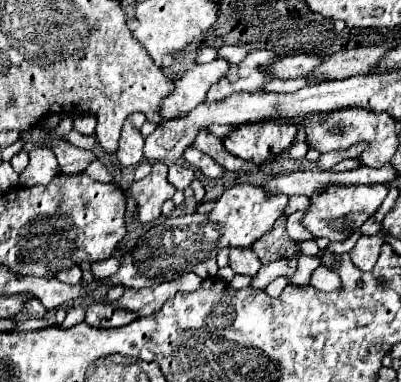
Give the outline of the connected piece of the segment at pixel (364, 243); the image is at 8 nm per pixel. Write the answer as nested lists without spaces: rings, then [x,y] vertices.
[[[363,236],[359,238],[359,242],[355,244],[355,248],[351,250],[351,260],[357,268],[361,268],[363,272],[373,270],[377,256],[379,256],[379,248],[381,248],[383,238],[381,236]]]

